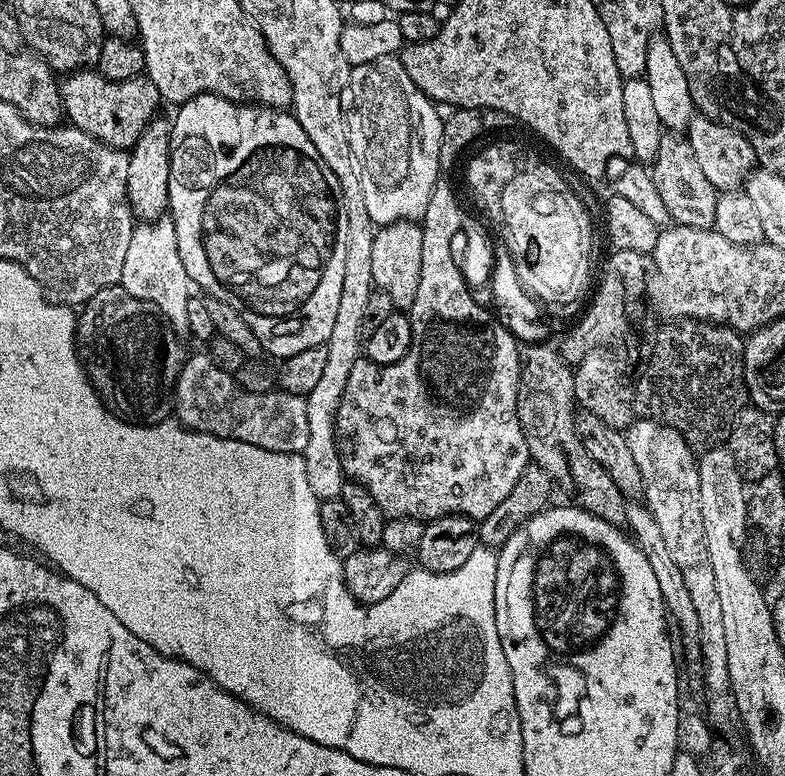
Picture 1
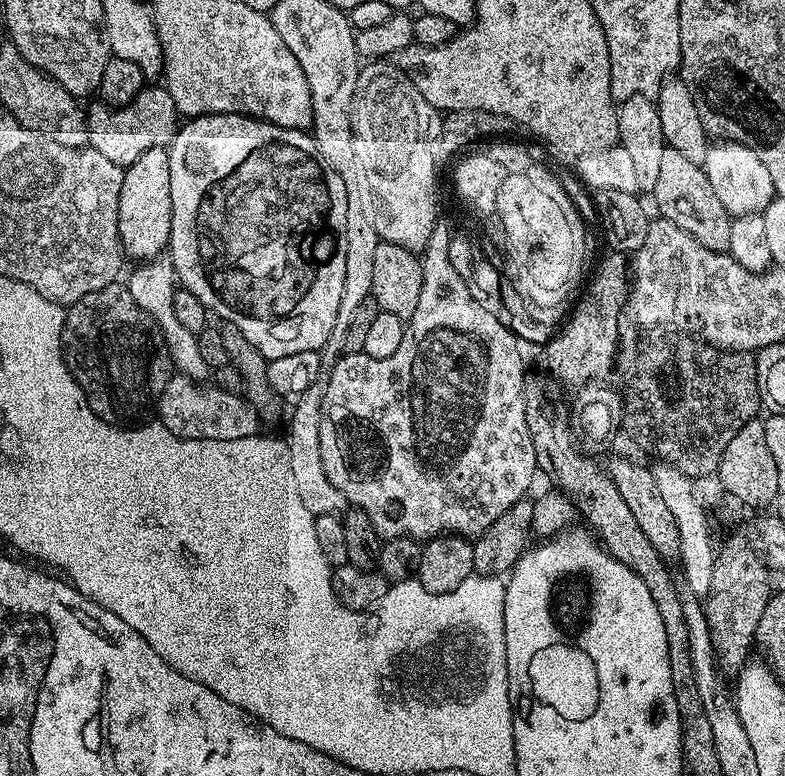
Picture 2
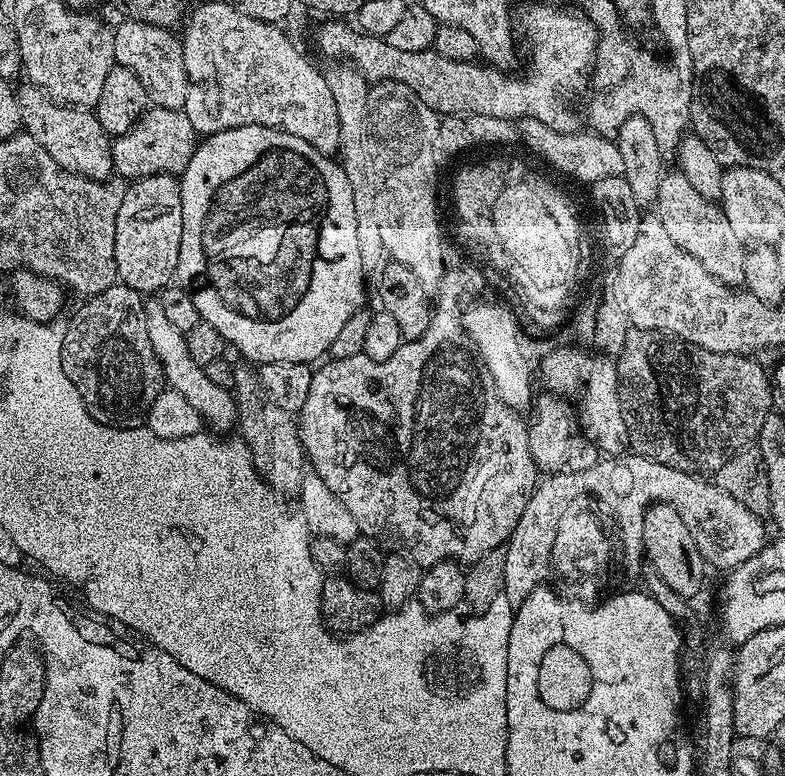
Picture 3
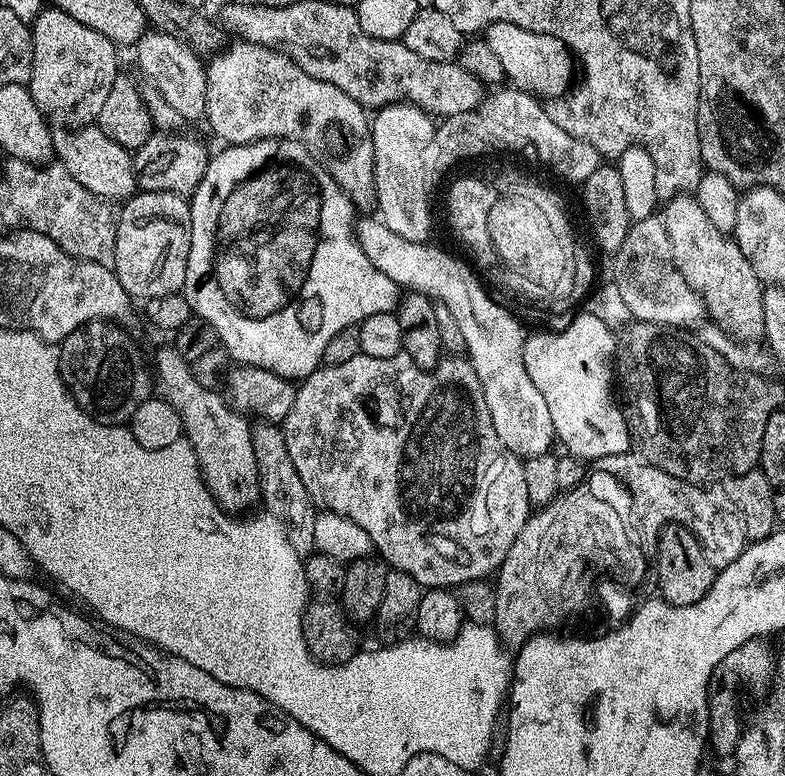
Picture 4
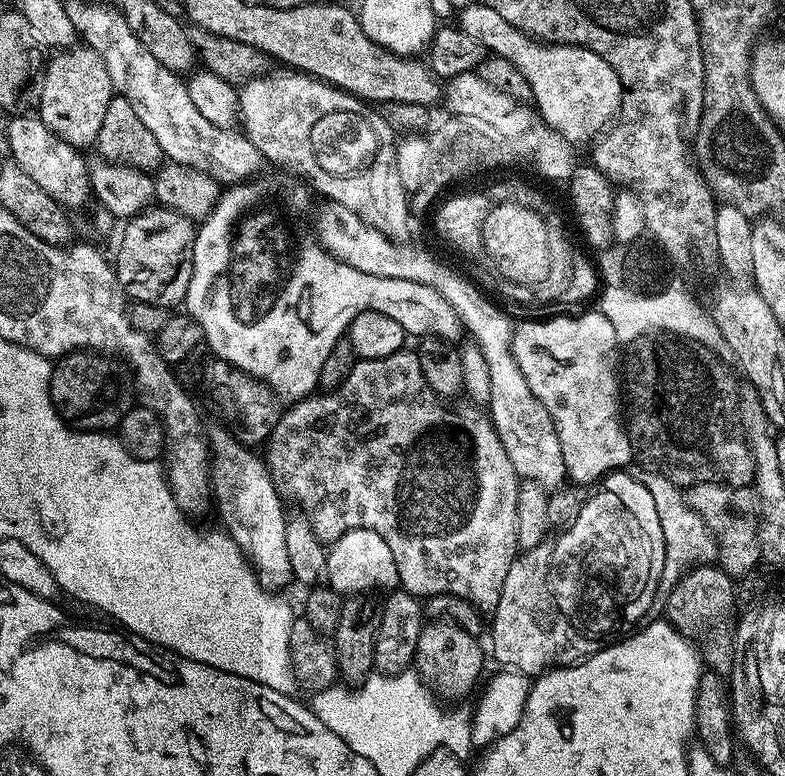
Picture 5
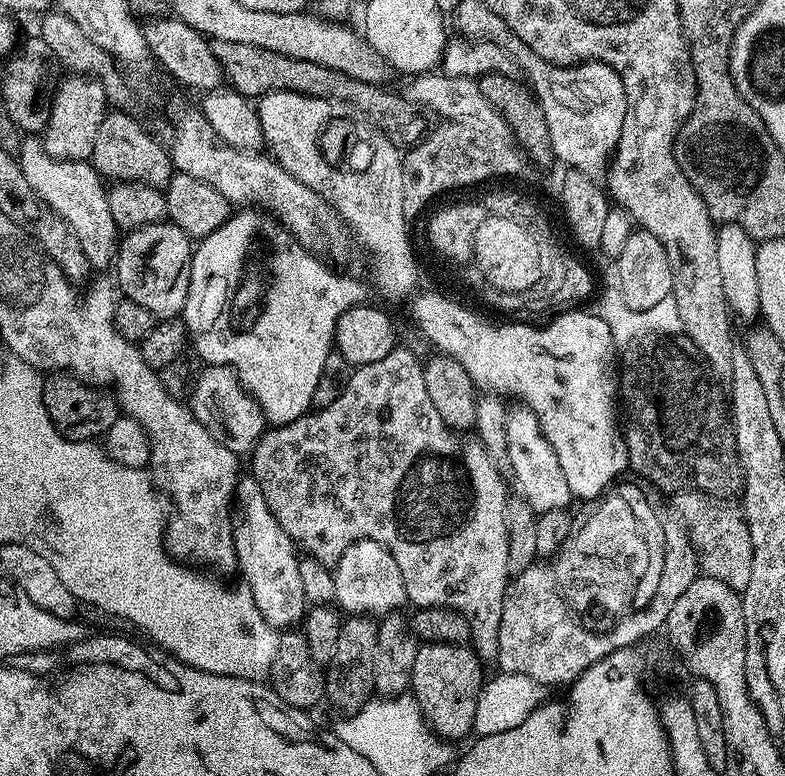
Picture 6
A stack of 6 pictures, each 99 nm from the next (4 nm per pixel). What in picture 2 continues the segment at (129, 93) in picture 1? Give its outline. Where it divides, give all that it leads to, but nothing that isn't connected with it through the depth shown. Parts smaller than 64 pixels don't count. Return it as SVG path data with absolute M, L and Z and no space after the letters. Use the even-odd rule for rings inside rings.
M145 86L128 104L116 107L97 102L87 105L88 144L98 154L102 154L110 162L122 169L129 168L146 150L163 148L172 142L178 131L178 113L174 106L174 98L168 93L167 87L151 88Z

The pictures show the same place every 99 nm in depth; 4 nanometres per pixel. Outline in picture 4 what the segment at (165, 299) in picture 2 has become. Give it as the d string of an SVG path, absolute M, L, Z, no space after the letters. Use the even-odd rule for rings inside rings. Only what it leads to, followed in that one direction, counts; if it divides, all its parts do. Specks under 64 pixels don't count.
M175 346L157 350L154 372L158 379L159 395L180 412L183 439L191 444L202 478L212 491L217 506L229 514L255 509L255 504L260 500L260 479L258 462L254 462L252 424L217 389L206 389L197 382L191 372L191 363Z

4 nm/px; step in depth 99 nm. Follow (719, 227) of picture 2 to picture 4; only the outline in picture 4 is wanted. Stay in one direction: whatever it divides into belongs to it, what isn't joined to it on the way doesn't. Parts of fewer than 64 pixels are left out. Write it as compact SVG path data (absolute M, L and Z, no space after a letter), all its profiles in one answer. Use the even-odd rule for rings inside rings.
M692 194L673 196L663 205L662 219L666 226L666 234L670 234L670 250L674 254L674 266L682 274L682 278L686 278L689 286L704 299L707 315L733 339L759 341L764 335L762 298L765 285L762 283L760 275L754 270L754 266L750 266L746 254L742 254L735 239L729 233L718 230L718 226L714 226L714 222L710 222L706 210L702 210L702 206Z

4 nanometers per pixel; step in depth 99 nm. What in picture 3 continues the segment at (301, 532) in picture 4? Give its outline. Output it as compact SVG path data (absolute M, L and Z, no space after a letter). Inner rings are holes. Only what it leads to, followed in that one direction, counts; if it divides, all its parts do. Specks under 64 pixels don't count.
M237 363L233 372L234 386L231 394L236 400L236 428L239 439L246 442L260 477L281 497L295 497L302 486L306 468L297 417L282 410L282 406L277 406L274 398L266 394L266 386L262 386L260 373L251 363Z

